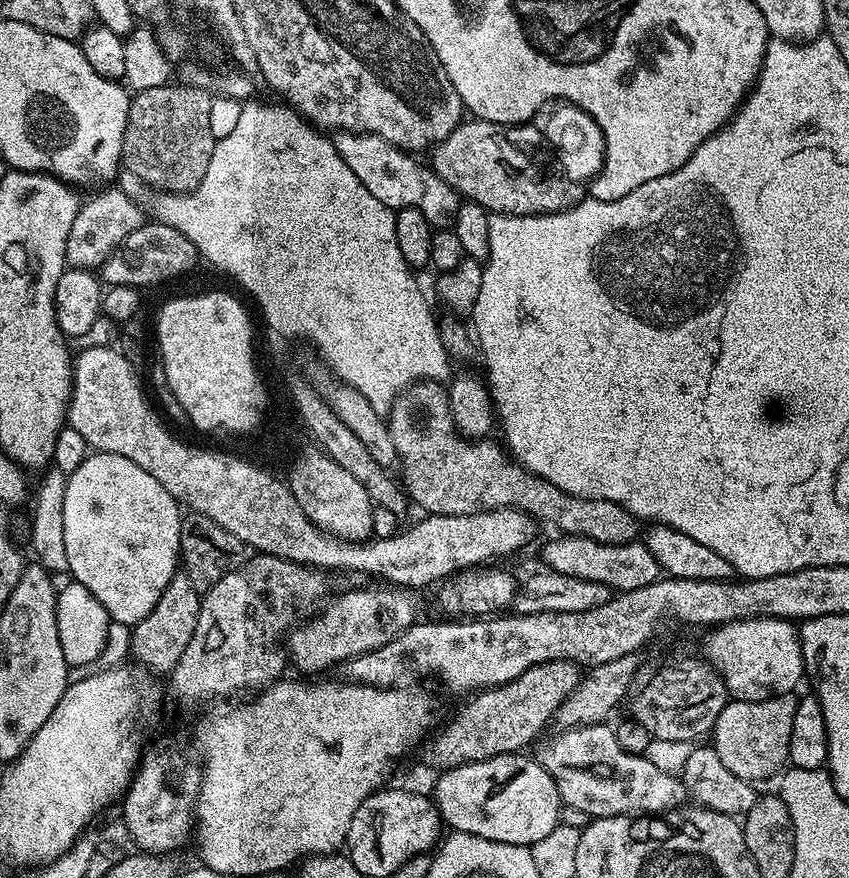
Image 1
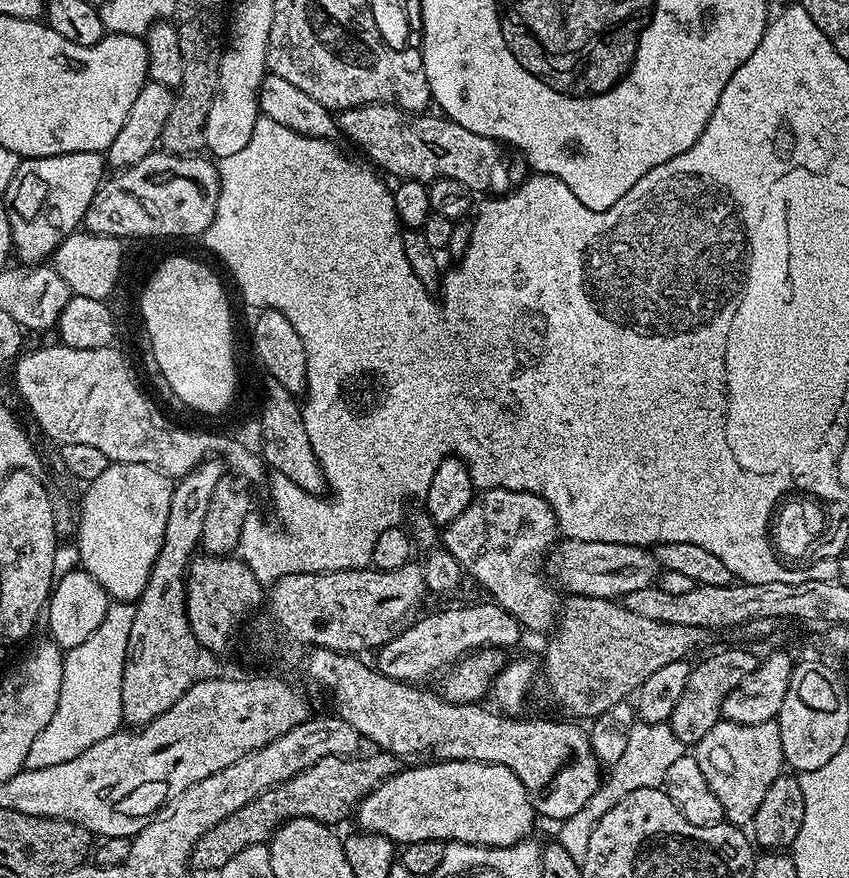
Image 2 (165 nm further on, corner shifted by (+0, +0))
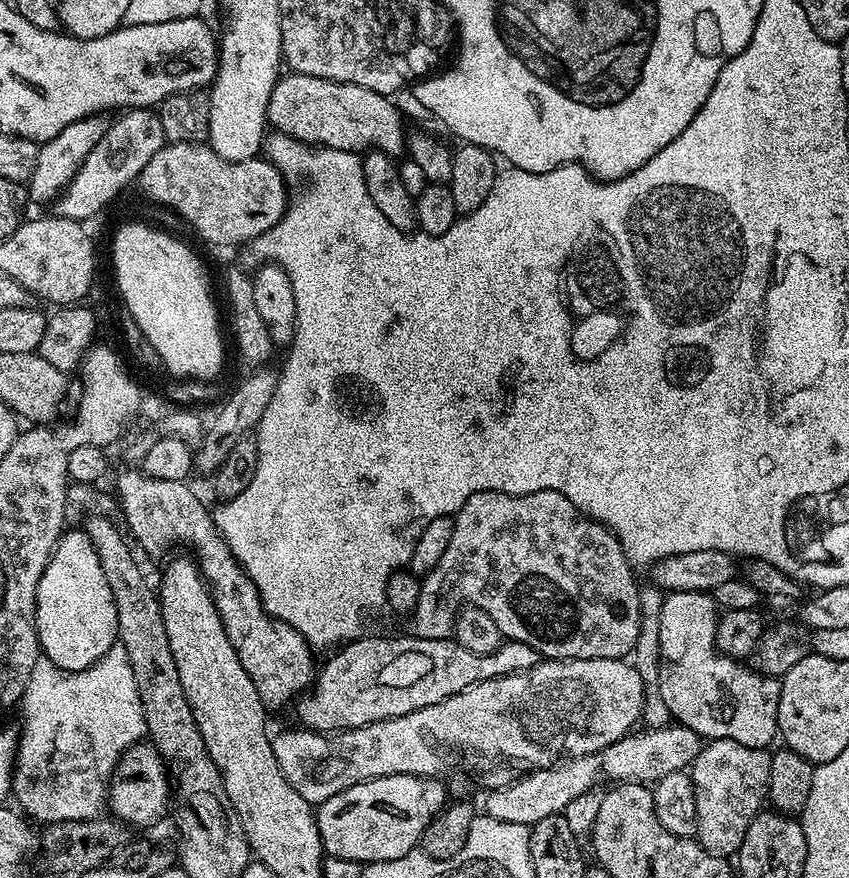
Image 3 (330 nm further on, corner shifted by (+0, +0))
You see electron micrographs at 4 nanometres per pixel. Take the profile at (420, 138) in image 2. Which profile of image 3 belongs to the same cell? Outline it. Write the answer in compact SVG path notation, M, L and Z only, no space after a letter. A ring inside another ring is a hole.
M301 72L281 75L276 81L268 103L268 124L275 131L300 140L303 144L321 148L346 150L357 154L376 149L393 158L399 157L399 152L403 153L406 148L406 131L404 132L406 120L399 107L389 97L378 94L374 90L366 90L366 86L314 78Z

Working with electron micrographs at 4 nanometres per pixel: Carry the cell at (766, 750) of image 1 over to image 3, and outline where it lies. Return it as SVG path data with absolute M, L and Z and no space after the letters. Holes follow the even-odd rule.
M708 740L696 755L690 775L696 787L695 839L707 852L725 858L739 853L750 822L765 807L771 755L733 740Z

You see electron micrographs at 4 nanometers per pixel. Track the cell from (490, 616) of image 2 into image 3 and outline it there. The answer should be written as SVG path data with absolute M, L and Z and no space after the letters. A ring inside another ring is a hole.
M367 636L357 638L333 651L333 656L325 664L323 661L312 687L295 701L294 709L300 715L300 720L304 723L301 725L305 729L329 733L346 728L361 728L395 716L405 716L414 710L434 706L483 680L493 680L499 676L509 676L515 672L525 672L527 668L535 668L542 660L539 652L517 640L501 643L492 653L478 654L464 649L452 638L391 640L388 636Z

